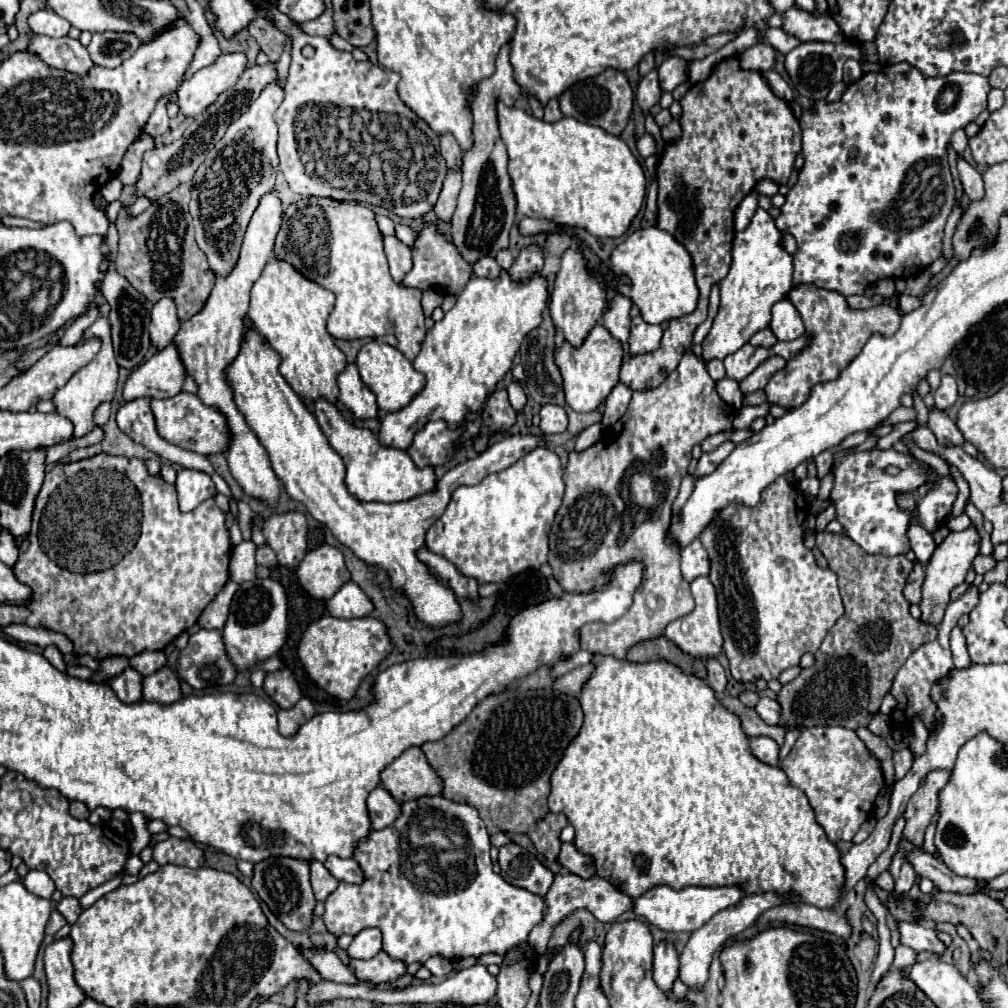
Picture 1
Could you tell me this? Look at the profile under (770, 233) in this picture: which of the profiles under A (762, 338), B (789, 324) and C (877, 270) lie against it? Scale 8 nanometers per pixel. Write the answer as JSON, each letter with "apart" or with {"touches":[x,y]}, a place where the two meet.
{"A":{"touches":[757,331]},"B":{"touches":[771,308]},"C":{"touches":[793,269]}}

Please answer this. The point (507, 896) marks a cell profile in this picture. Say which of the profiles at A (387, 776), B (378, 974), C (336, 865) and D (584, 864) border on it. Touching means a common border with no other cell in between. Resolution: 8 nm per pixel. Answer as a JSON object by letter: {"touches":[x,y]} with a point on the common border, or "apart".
{"A":{"touches":[421,795]},"B":{"touches":[394,957]},"C":{"touches":[360,870]},"D":"apart"}

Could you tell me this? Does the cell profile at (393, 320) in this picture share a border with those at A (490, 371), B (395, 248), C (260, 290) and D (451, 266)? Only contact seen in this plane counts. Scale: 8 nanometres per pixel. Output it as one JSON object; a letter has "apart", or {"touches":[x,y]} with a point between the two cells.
{"A":{"touches":[421,344]},"B":{"touches":[387,262]},"C":{"touches":[315,283]},"D":{"touches":[410,288]}}

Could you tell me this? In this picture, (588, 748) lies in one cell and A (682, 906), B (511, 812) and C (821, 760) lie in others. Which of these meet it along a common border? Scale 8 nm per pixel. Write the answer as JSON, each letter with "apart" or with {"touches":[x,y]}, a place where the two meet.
{"A":{"touches":[687,886]},"B":{"touches":[563,752]},"C":{"touches":[808,802]}}

